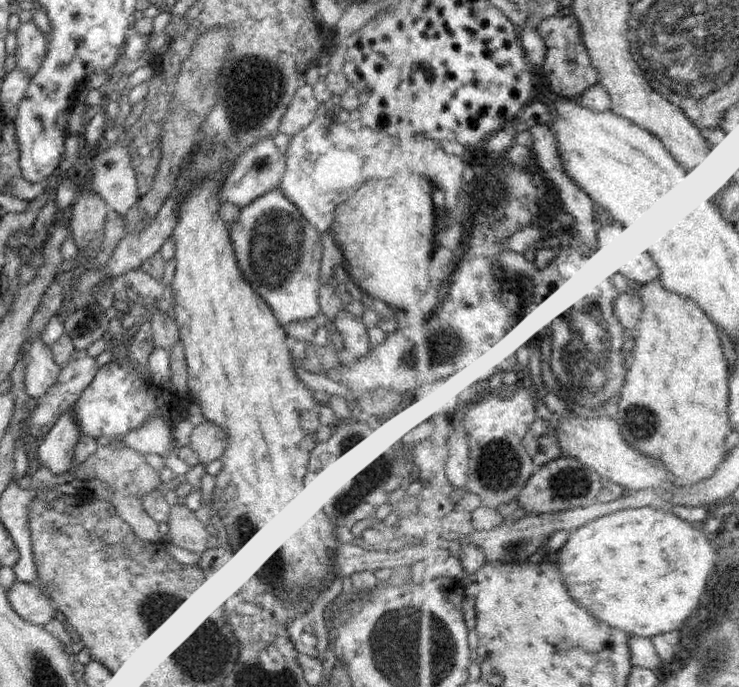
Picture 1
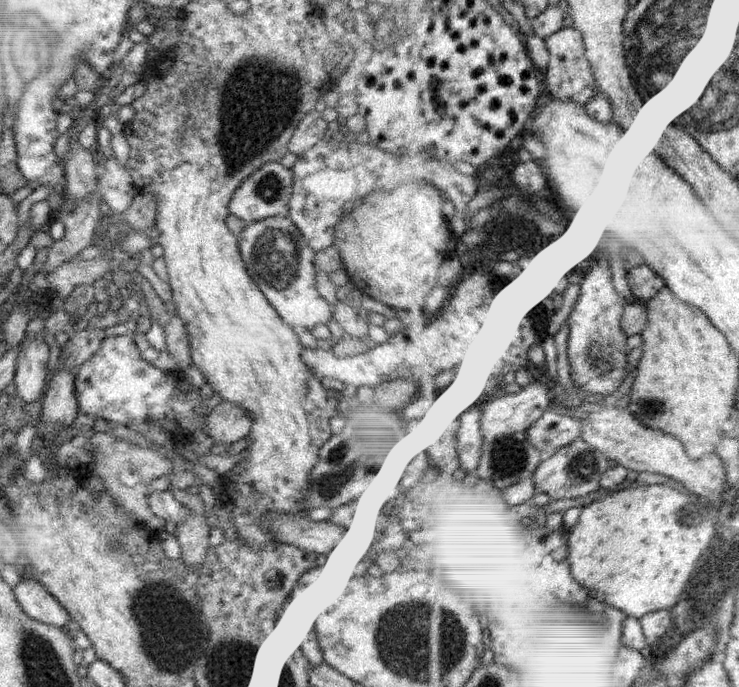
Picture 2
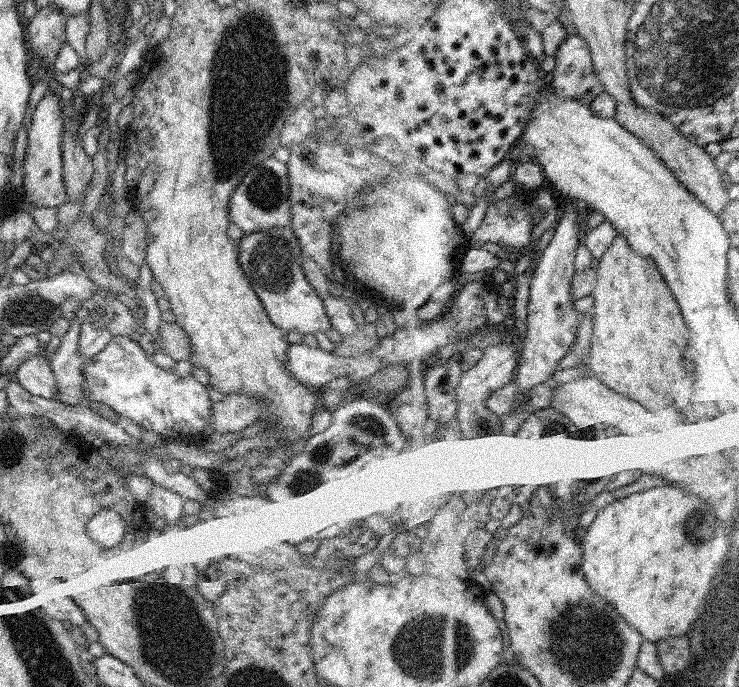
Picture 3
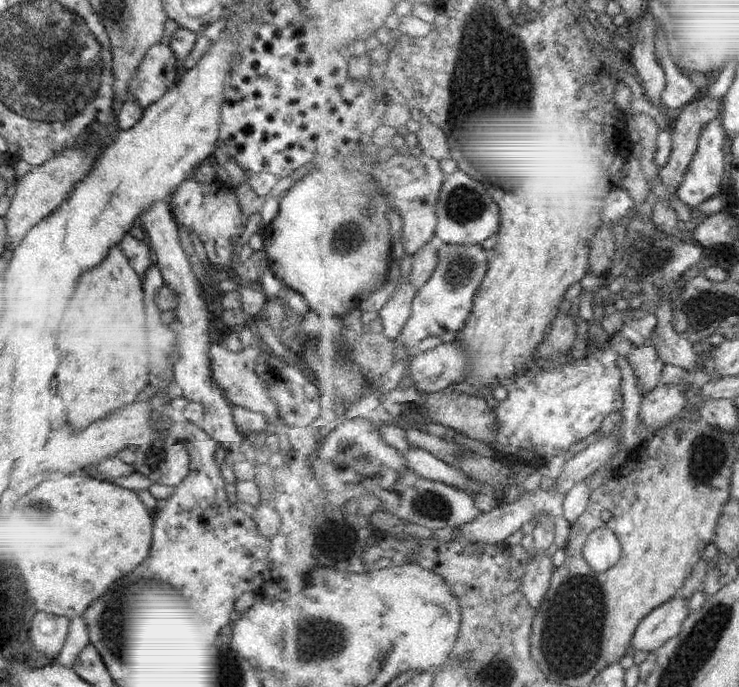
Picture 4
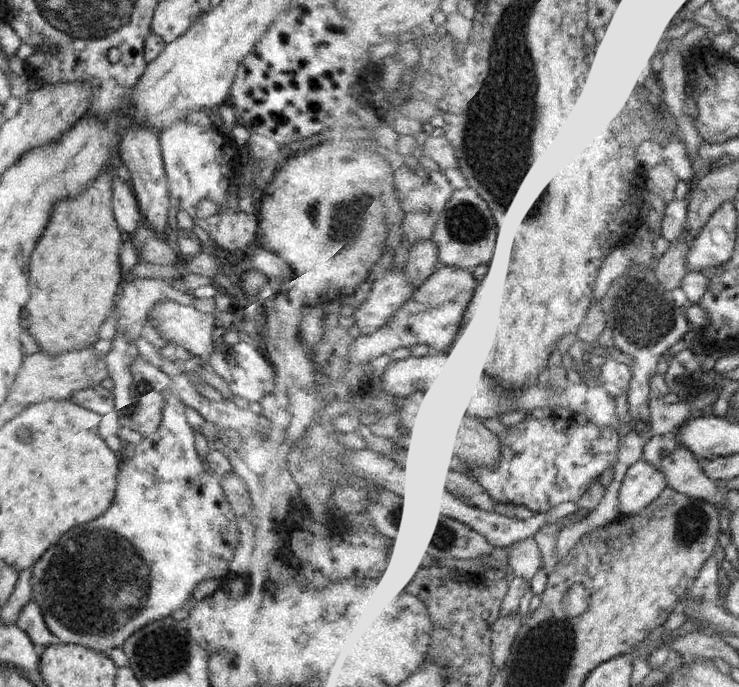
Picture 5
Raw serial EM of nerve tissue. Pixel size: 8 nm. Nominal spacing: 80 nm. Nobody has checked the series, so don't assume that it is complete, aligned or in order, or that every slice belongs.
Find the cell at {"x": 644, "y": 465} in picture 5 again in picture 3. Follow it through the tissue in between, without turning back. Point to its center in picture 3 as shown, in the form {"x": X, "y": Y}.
{"x": 36, "y": 376}

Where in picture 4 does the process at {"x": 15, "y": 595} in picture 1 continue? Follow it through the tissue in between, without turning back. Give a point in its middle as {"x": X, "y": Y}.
{"x": 663, "y": 624}

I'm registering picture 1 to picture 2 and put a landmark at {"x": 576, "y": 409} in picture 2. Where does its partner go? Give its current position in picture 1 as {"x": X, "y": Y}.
{"x": 567, "y": 415}

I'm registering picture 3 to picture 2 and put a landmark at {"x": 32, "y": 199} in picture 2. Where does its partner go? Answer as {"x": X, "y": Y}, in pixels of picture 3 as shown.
{"x": 26, "y": 216}

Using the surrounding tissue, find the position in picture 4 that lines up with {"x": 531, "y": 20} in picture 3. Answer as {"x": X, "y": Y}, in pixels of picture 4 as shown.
{"x": 209, "y": 20}

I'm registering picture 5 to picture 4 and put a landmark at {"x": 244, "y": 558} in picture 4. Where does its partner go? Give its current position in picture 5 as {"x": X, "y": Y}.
{"x": 211, "y": 536}

